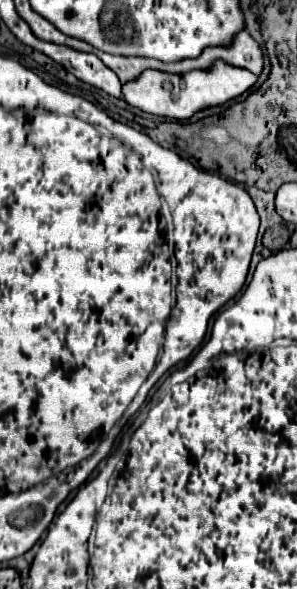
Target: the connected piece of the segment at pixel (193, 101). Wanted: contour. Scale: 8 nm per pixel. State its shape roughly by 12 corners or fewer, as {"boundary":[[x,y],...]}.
{"boundary":[[216,62],[188,74],[144,70],[130,106],[170,120],[244,94],[258,76]]}

